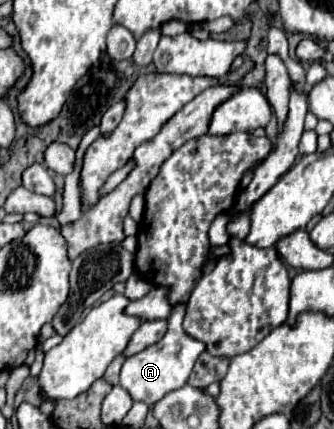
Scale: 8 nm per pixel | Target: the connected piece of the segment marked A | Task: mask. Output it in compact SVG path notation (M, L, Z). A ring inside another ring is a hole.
M176 303L170 311L170 317L168 317L168 331L166 335L146 347L142 352L128 357L122 365L122 371L120 371L120 385L132 395L134 401L144 401L148 405L154 405L158 403L166 393L182 387L188 383L188 377L192 373L192 367L198 359L198 355L206 349L202 345L202 341L198 339L192 339L184 329L182 329L182 319L184 319L184 313L186 313L186 305L184 303Z

